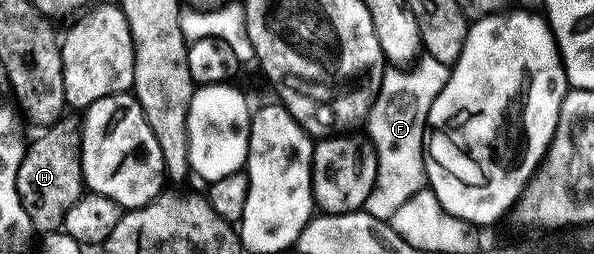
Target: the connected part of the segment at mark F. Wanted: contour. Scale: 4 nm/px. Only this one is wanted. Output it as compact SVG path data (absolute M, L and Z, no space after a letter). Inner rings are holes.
M426 55L418 60L416 67L417 71L399 67L384 70L382 83L376 93L376 102L381 103L381 111L378 110L367 121L367 135L378 155L378 171L363 209L376 221L389 221L398 208L426 184L425 135L429 133L429 111L448 82L450 68Z

